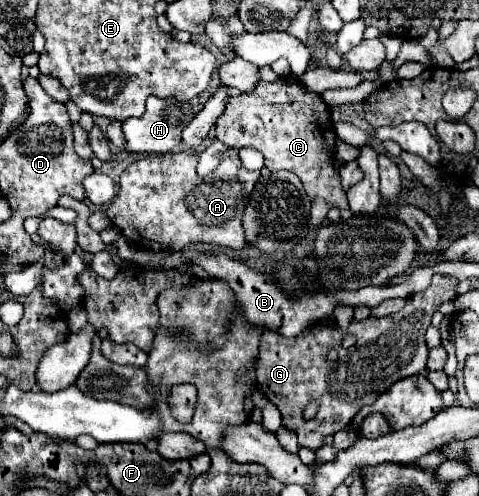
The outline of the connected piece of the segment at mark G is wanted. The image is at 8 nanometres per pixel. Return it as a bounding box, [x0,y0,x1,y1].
[256,274,456,450]

